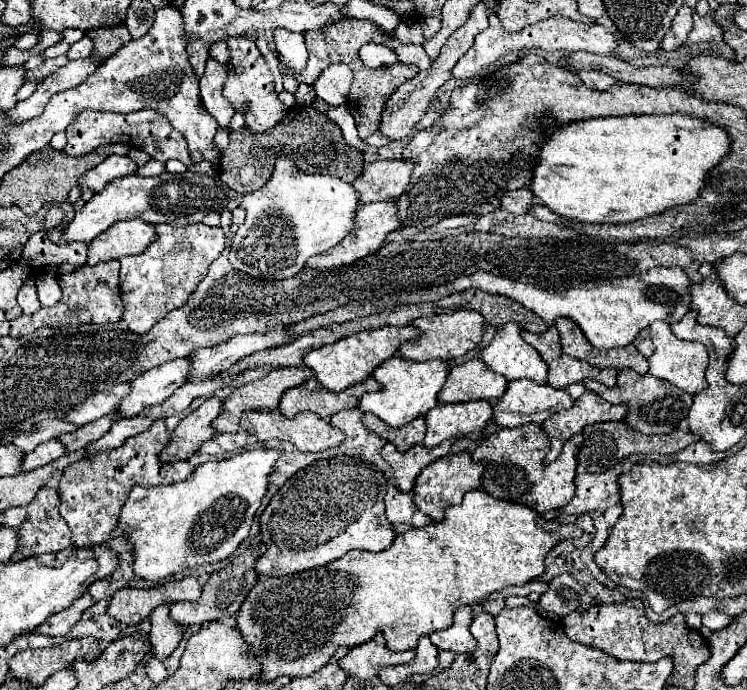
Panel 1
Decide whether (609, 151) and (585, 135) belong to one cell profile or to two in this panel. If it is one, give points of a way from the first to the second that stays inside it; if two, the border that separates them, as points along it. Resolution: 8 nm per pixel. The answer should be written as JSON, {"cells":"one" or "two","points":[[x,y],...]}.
{"cells":"one","points":[[597,141]]}

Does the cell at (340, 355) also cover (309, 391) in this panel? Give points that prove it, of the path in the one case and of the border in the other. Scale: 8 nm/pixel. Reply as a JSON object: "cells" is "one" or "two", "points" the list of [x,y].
{"cells":"two","points":[[314,377],[326,390],[331,390],[335,393],[350,389],[350,386],[358,385],[360,382],[365,382],[366,378],[372,377]]}

